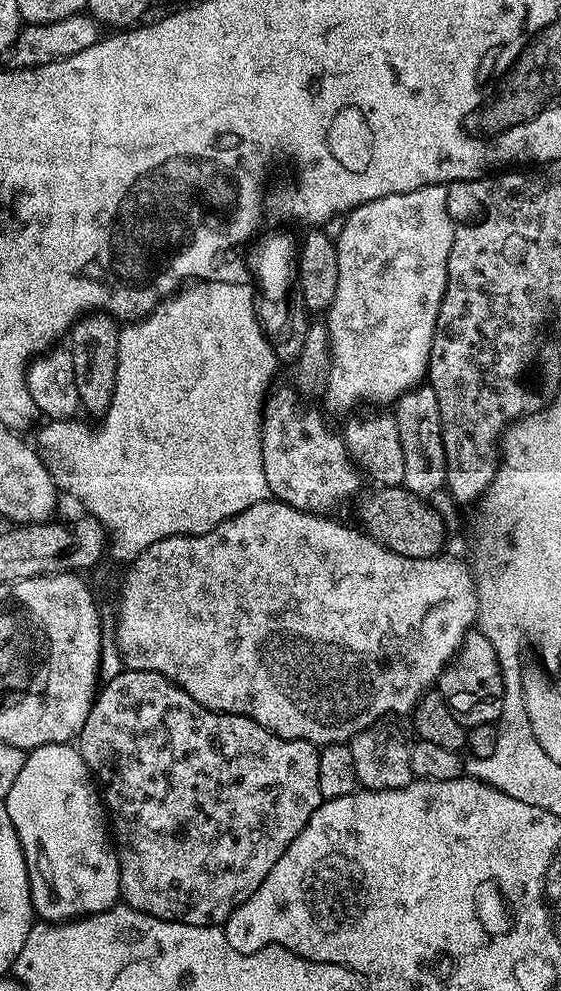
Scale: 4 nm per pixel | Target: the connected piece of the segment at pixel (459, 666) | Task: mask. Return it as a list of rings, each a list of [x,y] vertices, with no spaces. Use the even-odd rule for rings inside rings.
[[[473,630],[464,638],[459,652],[445,668],[438,681],[438,691],[458,723],[465,729],[483,724],[496,724],[504,715],[504,683],[498,654],[484,635]]]

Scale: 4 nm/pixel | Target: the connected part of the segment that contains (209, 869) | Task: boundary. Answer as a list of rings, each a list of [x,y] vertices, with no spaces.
[[[125,670],[117,674],[113,680],[107,681],[99,689],[92,702],[92,709],[82,726],[78,737],[78,747],[86,762],[88,771],[98,781],[103,803],[110,813],[110,832],[114,837],[114,851],[120,859],[120,894],[123,903],[129,908],[150,914],[159,920],[173,920],[179,924],[210,927],[227,925],[230,914],[262,882],[266,882],[266,874],[274,870],[274,862],[286,854],[286,846],[298,838],[298,834],[310,822],[310,814],[318,810],[322,802],[318,790],[318,758],[320,748],[305,740],[287,740],[268,732],[258,722],[245,716],[232,716],[228,712],[215,712],[190,698],[186,690],[182,690],[173,680],[167,680],[157,672],[134,672]]]

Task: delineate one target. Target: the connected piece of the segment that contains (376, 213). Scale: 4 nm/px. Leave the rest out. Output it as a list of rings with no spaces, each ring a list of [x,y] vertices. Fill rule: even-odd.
[[[431,184],[431,185],[430,185],[430,186],[426,186],[426,187],[425,187],[425,188],[419,188],[419,189],[418,189],[418,190],[414,190],[414,191],[413,191],[413,192],[407,192],[407,193],[406,193],[406,194],[390,194],[390,195],[389,195],[389,196],[387,196],[387,197],[386,197],[386,198],[378,198],[378,199],[377,199],[377,200],[371,200],[371,201],[370,201],[370,202],[366,202],[366,203],[365,203],[365,204],[363,204],[363,205],[362,205],[362,206],[358,206],[358,207],[357,207],[357,208],[354,208],[354,209],[352,209],[352,211],[351,211],[351,212],[349,212],[349,213],[347,213],[347,216],[346,216],[346,219],[345,219],[345,220],[348,220],[348,221],[346,221],[346,222],[345,222],[345,224],[344,224],[344,225],[342,225],[342,226],[341,226],[341,228],[340,228],[340,236],[339,236],[339,235],[337,235],[337,236],[336,236],[336,237],[335,237],[335,242],[336,242],[336,253],[337,253],[337,254],[338,254],[338,290],[337,290],[337,291],[336,291],[336,293],[335,293],[335,294],[334,294],[334,302],[333,302],[333,303],[332,303],[332,304],[331,304],[331,306],[330,306],[330,307],[329,307],[329,308],[328,308],[328,311],[327,311],[327,313],[326,313],[326,323],[327,323],[327,325],[328,325],[328,333],[329,333],[329,334],[330,334],[330,350],[331,350],[331,351],[332,351],[332,361],[331,361],[331,362],[330,362],[330,378],[329,378],[329,379],[328,379],[328,389],[327,389],[327,390],[325,390],[325,391],[324,391],[324,394],[323,394],[323,397],[322,397],[322,400],[323,400],[323,403],[324,403],[324,402],[326,402],[326,403],[328,403],[328,408],[329,408],[329,409],[328,409],[328,408],[327,408],[327,411],[328,411],[328,412],[329,412],[329,413],[331,413],[331,412],[330,412],[330,411],[332,411],[332,412],[348,412],[348,411],[349,411],[349,412],[348,412],[348,413],[351,413],[351,412],[352,412],[352,411],[353,411],[353,410],[356,410],[356,409],[352,409],[352,410],[351,410],[351,408],[356,408],[356,407],[358,407],[358,406],[359,406],[359,404],[368,404],[368,405],[364,405],[364,406],[392,406],[392,405],[395,405],[395,403],[396,403],[396,401],[397,401],[397,400],[399,400],[399,399],[400,399],[400,395],[401,395],[401,394],[402,394],[402,393],[404,393],[404,392],[408,392],[408,391],[410,391],[410,390],[411,390],[411,388],[415,388],[415,387],[417,387],[417,385],[419,385],[419,384],[420,384],[420,383],[421,383],[421,381],[423,381],[423,380],[424,380],[424,379],[425,379],[425,377],[427,377],[427,374],[428,374],[428,363],[429,363],[429,362],[430,362],[430,346],[431,346],[431,345],[432,345],[432,343],[433,343],[433,342],[434,342],[434,330],[435,330],[435,329],[436,329],[436,323],[437,323],[437,322],[438,322],[438,310],[439,310],[439,309],[440,309],[440,303],[441,303],[441,302],[442,302],[442,298],[443,298],[443,297],[444,297],[444,291],[445,291],[445,290],[446,290],[446,282],[447,282],[447,281],[448,281],[448,259],[449,259],[449,258],[450,258],[450,250],[451,250],[451,249],[452,249],[452,243],[453,243],[453,242],[454,242],[454,226],[453,226],[453,224],[452,224],[452,219],[451,219],[451,218],[450,218],[450,214],[449,214],[449,213],[448,213],[448,207],[447,207],[447,206],[446,206],[446,198],[447,198],[447,197],[448,197],[448,189],[447,189],[447,187],[445,187],[445,185],[443,185],[443,184]]]

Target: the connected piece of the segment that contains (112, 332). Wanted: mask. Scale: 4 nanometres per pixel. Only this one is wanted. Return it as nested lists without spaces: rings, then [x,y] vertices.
[[[90,312],[80,317],[70,329],[72,344],[70,351],[73,356],[74,374],[76,375],[77,390],[80,395],[80,408],[85,412],[93,412],[96,418],[103,417],[107,412],[118,370],[118,342],[120,328],[117,321],[106,312]]]

